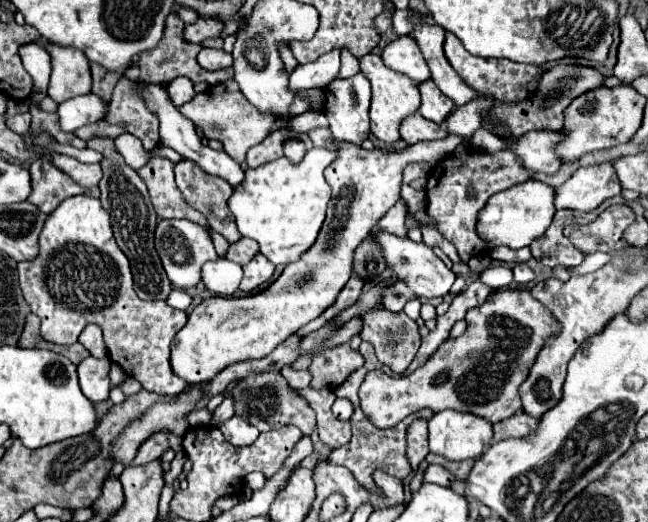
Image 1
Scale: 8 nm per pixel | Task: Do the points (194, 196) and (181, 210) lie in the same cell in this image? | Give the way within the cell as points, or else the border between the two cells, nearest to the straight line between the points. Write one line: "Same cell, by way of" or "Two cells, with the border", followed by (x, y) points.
Two cells, with the border (178, 187), (184, 201), (190, 207), (206, 216), (210, 229)

